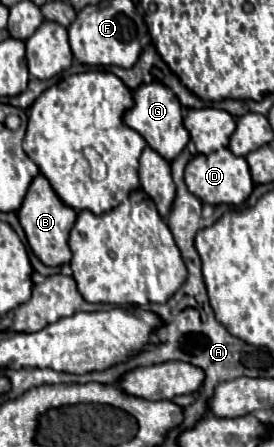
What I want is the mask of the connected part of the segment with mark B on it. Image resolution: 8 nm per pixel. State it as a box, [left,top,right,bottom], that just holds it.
[17,175,77,267]

